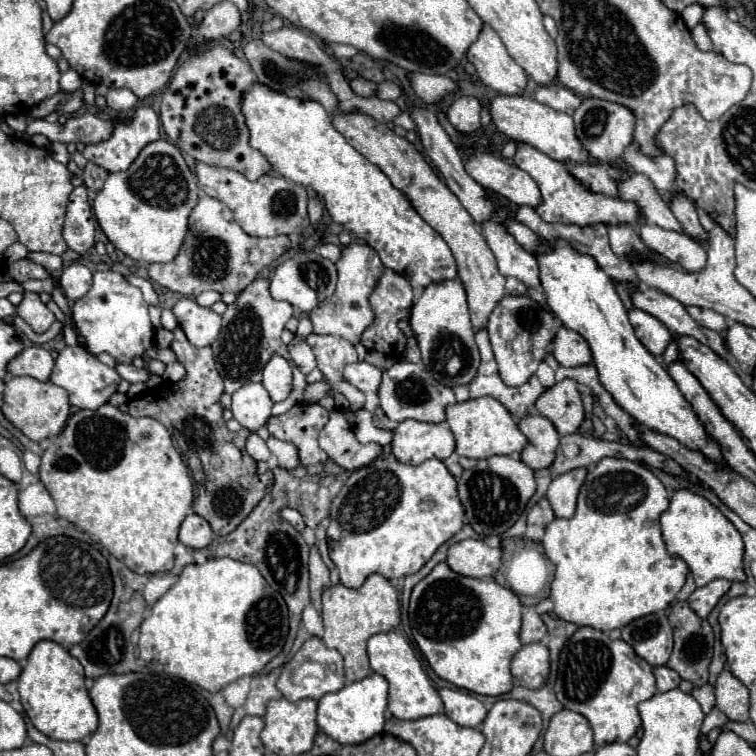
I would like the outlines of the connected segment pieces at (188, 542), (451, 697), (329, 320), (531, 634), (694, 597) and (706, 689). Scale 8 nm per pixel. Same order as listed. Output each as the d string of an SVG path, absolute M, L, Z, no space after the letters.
M190 513L180 525L180 543L192 549L204 549L212 541L212 529L206 519Z
M442 689L440 691L446 715L462 727L478 727L486 719L486 707L466 691Z
M350 243L346 247L342 247L342 255L336 261L336 269L338 269L338 285L332 297L328 297L326 301L322 301L322 305L318 305L316 309L312 309L308 313L312 325L314 325L314 333L316 335L338 335L348 339L352 345L360 343L362 333L372 325L374 321L374 311L370 309L368 297L374 291L378 279L384 273L384 265L378 257L378 253L366 245L366 243Z
M528 607L524 617L522 617L522 631L520 631L520 641L524 645L544 641L546 639L546 625L542 617L536 613L534 607Z
M714 579L712 583L698 587L690 597L688 597L688 605L694 609L694 613L698 613L698 617L706 619L708 613L716 607L716 603L720 601L720 597L730 589L730 581L726 579Z
M709 683L702 687L694 688L691 694L692 697L698 701L704 713L710 713L710 711L712 711L712 707L715 707L716 701L714 695L714 687Z

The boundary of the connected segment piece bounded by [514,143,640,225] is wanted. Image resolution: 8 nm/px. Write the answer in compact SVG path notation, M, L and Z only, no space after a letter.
M528 143L518 145L518 153L514 155L514 163L520 169L524 169L526 173L530 173L532 179L538 183L544 201L536 211L548 223L576 223L576 225L630 223L630 225L636 225L636 221L640 219L640 209L636 207L636 203L620 201L614 197L606 197L606 195L590 193L588 189L582 189L582 185L578 185L578 181L574 181L574 177L570 175L566 163L550 159L548 155L540 153L538 149L534 149Z

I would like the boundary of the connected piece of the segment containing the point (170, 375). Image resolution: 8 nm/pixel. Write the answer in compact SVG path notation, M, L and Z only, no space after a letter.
M170 363L166 367L162 379L166 379L166 381L180 381L184 375L186 375L186 369L184 369L182 363Z

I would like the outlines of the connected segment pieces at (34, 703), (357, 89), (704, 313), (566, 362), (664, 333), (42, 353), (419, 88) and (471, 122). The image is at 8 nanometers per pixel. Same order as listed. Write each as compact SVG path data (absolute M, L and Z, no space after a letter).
M40 641L34 645L18 677L18 693L34 727L50 739L82 741L98 727L98 713L84 685L84 669L80 661L54 641Z
M358 77L358 79L354 79L354 81L350 83L350 87L352 87L352 91L354 91L356 95L360 95L360 97L374 97L378 85L372 83L372 81L364 81L362 77Z
M686 307L686 311L702 327L708 327L712 331L726 331L726 319L720 313L712 311L712 309L700 309L700 307Z
M560 327L560 331L556 333L552 345L554 345L554 357L564 367L588 365L592 361L590 345L576 331L570 331L566 327Z
M632 309L628 315L630 315L630 323L632 323L640 343L652 355L660 357L664 353L664 349L668 347L668 343L672 341L670 329L662 321L658 321L654 315L650 315L642 309Z
M28 347L8 363L10 375L28 375L38 381L48 381L54 369L54 357L44 347Z
M410 73L410 83L424 103L438 103L446 93L456 89L456 83L444 75Z
M466 95L466 97L458 97L450 105L446 115L460 133L474 133L480 129L480 111L482 111L480 101L472 95Z

